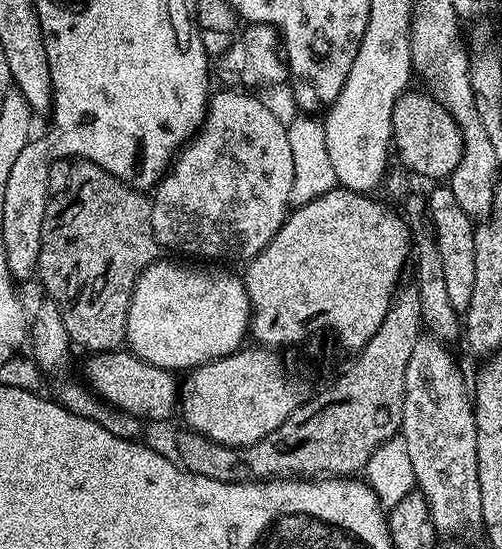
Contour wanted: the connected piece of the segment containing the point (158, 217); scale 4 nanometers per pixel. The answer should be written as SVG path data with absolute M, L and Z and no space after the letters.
M243 89L235 90L239 91L217 92L218 90L216 90L210 96L207 104L207 116L204 117L203 124L187 140L185 146L178 152L177 158L168 167L166 175L153 188L153 194L150 196L153 233L164 252L176 251L174 254L179 257L193 257L189 255L196 255L194 258L199 261L223 261L219 259L243 259L242 261L250 261L261 254L265 249L265 245L269 245L269 241L273 241L273 237L279 232L284 219L289 214L289 208L292 206L291 194L293 193L293 152L289 149L289 137L287 136L284 120L279 120L255 96L258 94L248 93Z

